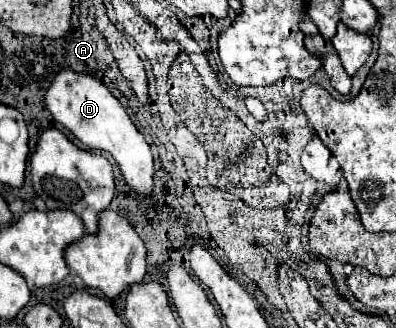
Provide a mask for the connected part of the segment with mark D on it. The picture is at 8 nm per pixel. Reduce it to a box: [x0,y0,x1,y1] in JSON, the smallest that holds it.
[46,69,154,197]

